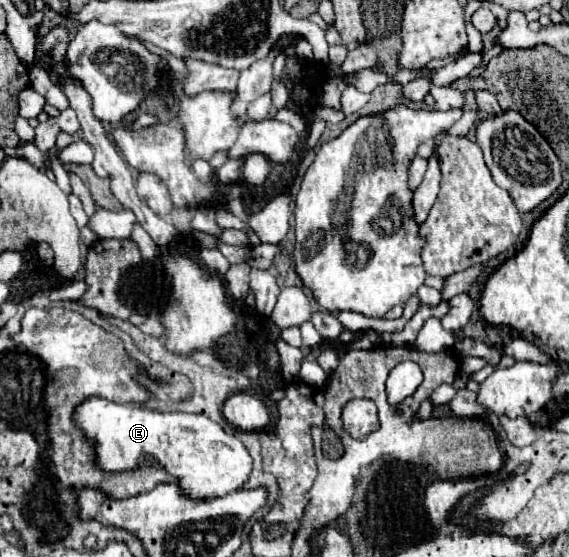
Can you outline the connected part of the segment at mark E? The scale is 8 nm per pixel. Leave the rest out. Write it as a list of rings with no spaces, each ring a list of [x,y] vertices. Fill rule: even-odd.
[[[91,397],[83,401],[73,415],[75,423],[79,429],[91,437],[97,439],[97,465],[105,471],[129,471],[133,467],[139,467],[143,455],[155,457],[171,475],[179,479],[179,485],[183,493],[191,499],[213,499],[213,497],[223,497],[229,495],[231,491],[241,489],[241,485],[247,481],[251,469],[253,469],[253,459],[247,451],[247,447],[231,433],[225,433],[219,423],[211,421],[205,415],[199,413],[161,413],[153,409],[143,409],[143,407],[133,407],[133,405],[121,405],[113,403],[101,397]]]

